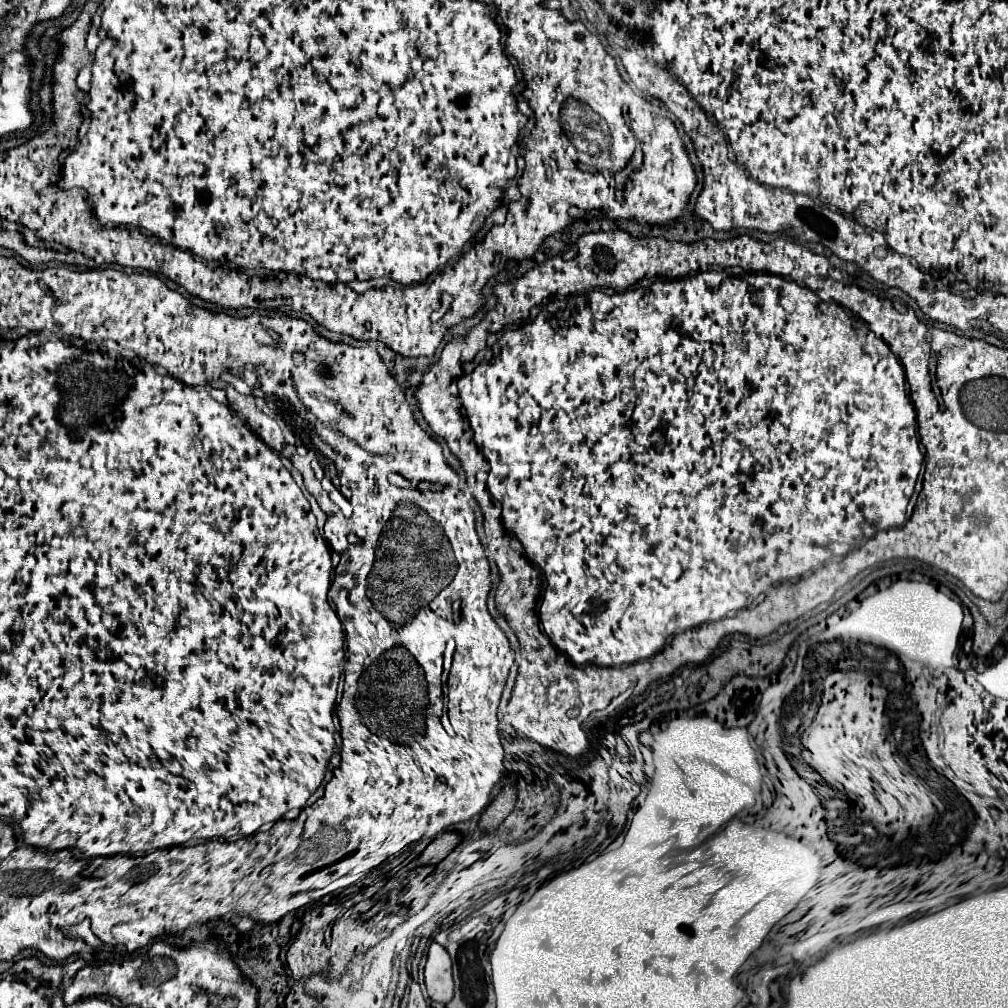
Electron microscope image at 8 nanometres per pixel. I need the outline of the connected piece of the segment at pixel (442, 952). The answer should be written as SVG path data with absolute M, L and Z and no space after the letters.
M431 942L427 950L427 962L425 962L425 986L427 994L435 1002L447 1004L453 998L453 976L451 976L451 958L447 950Z

